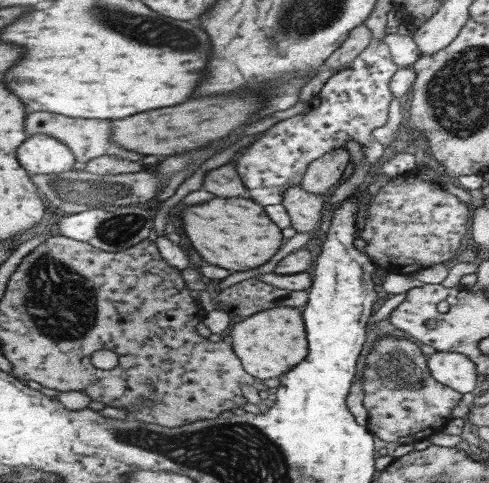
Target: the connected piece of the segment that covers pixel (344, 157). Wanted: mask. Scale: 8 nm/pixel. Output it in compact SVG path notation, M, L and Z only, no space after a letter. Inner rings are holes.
M346 148L330 152L310 165L300 185L309 194L326 196L332 186L340 183L340 178L351 162Z

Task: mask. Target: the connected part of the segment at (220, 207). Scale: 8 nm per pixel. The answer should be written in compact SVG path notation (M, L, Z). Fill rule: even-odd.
M245 197L216 198L208 204L192 206L184 212L184 220L202 257L232 272L246 272L268 264L286 242L282 228L268 216L265 206Z

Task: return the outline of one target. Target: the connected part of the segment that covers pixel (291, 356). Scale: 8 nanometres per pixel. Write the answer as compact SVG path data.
M292 306L268 309L237 323L232 332L234 350L248 372L262 380L278 378L294 370L310 354L303 312Z

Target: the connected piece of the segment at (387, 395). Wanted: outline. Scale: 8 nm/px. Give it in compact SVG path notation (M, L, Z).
M386 336L374 342L372 351L366 357L362 375L362 399L368 416L366 427L373 435L386 442L398 442L399 445L413 444L438 433L453 419L452 411L460 404L463 394L433 379L427 367L427 357L420 346L407 339Z

